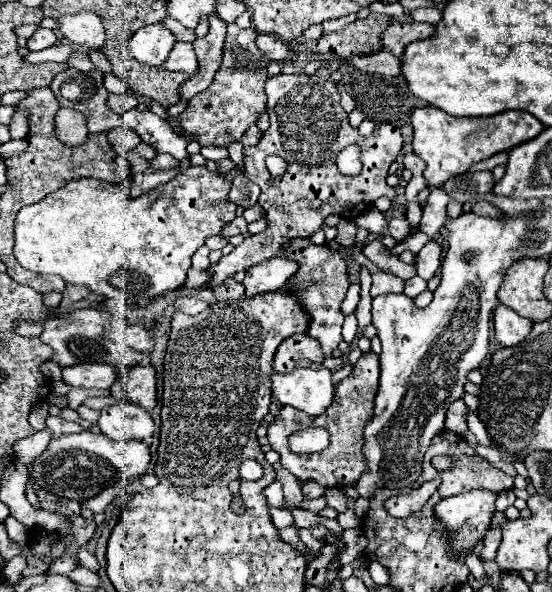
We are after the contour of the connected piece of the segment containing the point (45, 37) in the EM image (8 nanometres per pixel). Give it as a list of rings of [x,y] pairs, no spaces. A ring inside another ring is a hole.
[[[39,27],[37,33],[27,41],[27,49],[29,49],[29,51],[41,51],[41,49],[53,47],[53,45],[57,45],[57,43],[59,43],[59,39],[57,39],[55,31]]]

